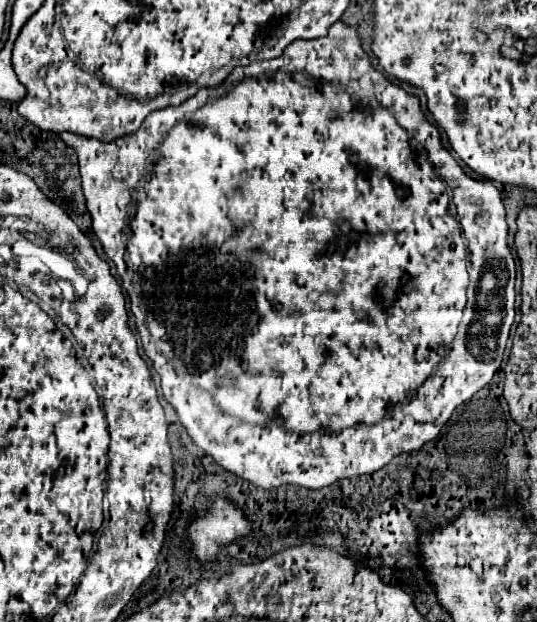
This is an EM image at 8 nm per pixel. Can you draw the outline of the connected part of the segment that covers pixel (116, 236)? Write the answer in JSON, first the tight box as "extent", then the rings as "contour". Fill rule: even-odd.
{"extent":[61,22,515,490],"contour":[[[337,22],[331,26],[331,30],[327,32],[327,36],[323,38],[317,38],[317,40],[295,40],[293,44],[289,44],[285,48],[285,52],[275,58],[275,60],[261,60],[261,62],[253,62],[249,66],[239,66],[231,72],[227,86],[221,86],[223,92],[217,92],[217,88],[203,88],[199,90],[195,96],[191,96],[189,100],[185,100],[181,106],[171,106],[171,108],[163,108],[163,110],[157,110],[157,112],[151,112],[143,126],[135,132],[135,134],[129,134],[127,138],[117,138],[115,142],[99,142],[95,138],[83,138],[79,134],[71,134],[71,132],[63,132],[61,138],[67,146],[75,148],[77,156],[79,156],[79,170],[81,170],[81,182],[83,182],[83,194],[87,198],[87,208],[91,212],[91,218],[93,218],[93,232],[97,234],[97,238],[101,240],[103,244],[103,250],[105,254],[109,256],[109,260],[117,262],[117,272],[121,274],[121,286],[123,290],[127,292],[129,296],[129,302],[131,302],[131,312],[135,316],[135,324],[137,324],[137,330],[139,330],[139,336],[141,336],[141,342],[143,342],[143,350],[145,354],[153,360],[153,368],[157,370],[157,374],[161,376],[161,390],[163,390],[163,396],[165,400],[177,410],[177,416],[181,420],[181,424],[187,428],[189,436],[193,438],[193,442],[203,448],[207,454],[211,454],[215,458],[215,462],[219,466],[223,466],[225,470],[233,472],[235,476],[243,478],[243,480],[249,480],[253,482],[255,486],[261,486],[261,488],[277,488],[277,486],[283,486],[283,484],[297,484],[297,486],[305,486],[305,488],[313,488],[313,490],[319,490],[319,488],[325,488],[325,486],[331,486],[335,484],[337,480],[341,478],[353,478],[353,476],[363,476],[363,474],[373,474],[377,470],[381,470],[383,466],[387,466],[391,462],[393,456],[399,456],[403,452],[415,452],[415,450],[421,450],[423,444],[431,442],[433,438],[439,436],[441,428],[445,426],[445,422],[451,418],[453,410],[471,400],[473,394],[477,390],[481,390],[493,376],[495,372],[499,370],[501,366],[501,360],[503,360],[503,352],[505,352],[505,344],[507,344],[507,338],[509,338],[509,328],[513,324],[513,318],[515,318],[515,260],[513,260],[513,254],[511,254],[511,248],[509,248],[509,242],[507,242],[507,234],[509,234],[509,228],[507,228],[507,222],[505,222],[505,208],[503,208],[503,202],[501,202],[501,196],[497,192],[497,188],[487,182],[487,180],[475,180],[471,176],[467,176],[463,172],[463,168],[459,168],[459,164],[455,162],[455,158],[443,148],[441,144],[441,138],[439,138],[439,132],[433,124],[429,124],[425,120],[425,114],[421,112],[419,108],[419,100],[415,96],[409,96],[405,90],[401,90],[399,86],[395,84],[389,84],[377,70],[371,70],[371,60],[369,56],[361,50],[361,40],[357,36],[357,32],[353,28],[347,28],[343,22]],[[347,74],[359,78],[363,74],[371,74],[373,80],[375,80],[375,88],[373,90],[339,90],[339,86],[347,84]],[[451,200],[455,202],[455,210],[457,210],[457,218],[459,222],[455,220],[453,216],[453,210],[451,210]],[[381,236],[387,236],[385,244],[381,244]]]}

